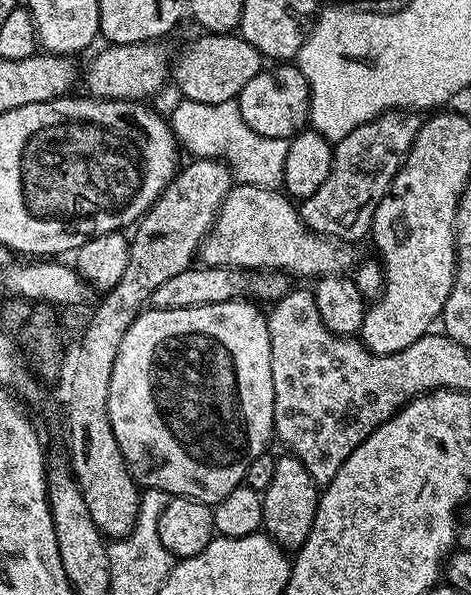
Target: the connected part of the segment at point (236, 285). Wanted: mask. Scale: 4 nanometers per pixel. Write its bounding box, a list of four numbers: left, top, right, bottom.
[149,265,288,310]

